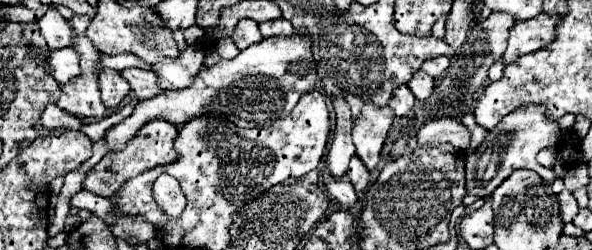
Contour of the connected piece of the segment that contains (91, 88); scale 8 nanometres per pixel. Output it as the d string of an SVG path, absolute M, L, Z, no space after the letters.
M75 16L69 22L77 30L77 38L75 38L73 48L81 54L83 74L73 78L71 82L63 84L61 98L59 98L57 106L73 116L87 120L87 122L101 120L105 116L107 108L101 104L99 86L97 86L99 70L95 68L95 62L99 58L99 52L95 50L91 40L85 36L85 30L87 30L87 24L91 22L91 18L89 16Z

